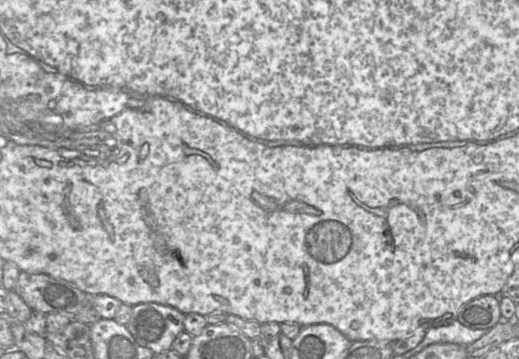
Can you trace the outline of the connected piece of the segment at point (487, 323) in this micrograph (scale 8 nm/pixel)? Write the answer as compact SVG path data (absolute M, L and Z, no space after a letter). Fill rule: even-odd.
M483 295L469 301L456 320L471 329L491 329L502 320L499 296Z

